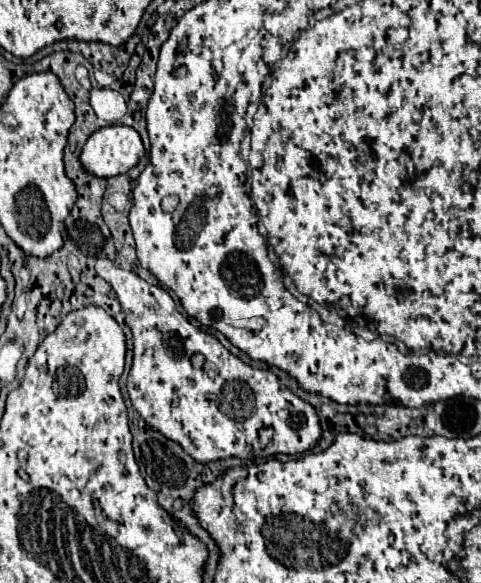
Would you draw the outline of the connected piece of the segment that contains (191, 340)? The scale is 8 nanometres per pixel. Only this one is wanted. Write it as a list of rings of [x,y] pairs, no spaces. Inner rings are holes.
[[[100,258],[96,262],[96,272],[104,278],[116,292],[122,310],[126,314],[126,324],[132,330],[134,338],[134,362],[128,376],[128,394],[136,412],[144,418],[144,422],[164,434],[168,440],[178,442],[186,454],[190,454],[196,462],[214,462],[222,458],[254,458],[254,456],[274,456],[274,454],[302,454],[312,450],[322,436],[320,422],[316,410],[292,394],[288,388],[280,386],[278,378],[270,370],[258,370],[234,354],[230,354],[212,334],[202,332],[200,328],[192,326],[186,316],[176,310],[174,300],[170,294],[146,280],[138,278],[134,272],[122,270],[114,266],[112,260]],[[238,380],[238,386],[230,384]],[[178,398],[178,406],[172,408],[172,400]],[[226,408],[232,408],[232,414],[224,414]],[[264,428],[272,428],[272,440],[262,448],[260,446],[260,432]]]

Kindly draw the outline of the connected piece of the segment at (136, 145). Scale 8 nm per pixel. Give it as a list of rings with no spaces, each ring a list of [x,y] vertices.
[[[114,124],[96,130],[86,140],[86,150],[80,154],[80,164],[88,174],[112,178],[134,168],[146,150],[138,132],[130,126]]]

